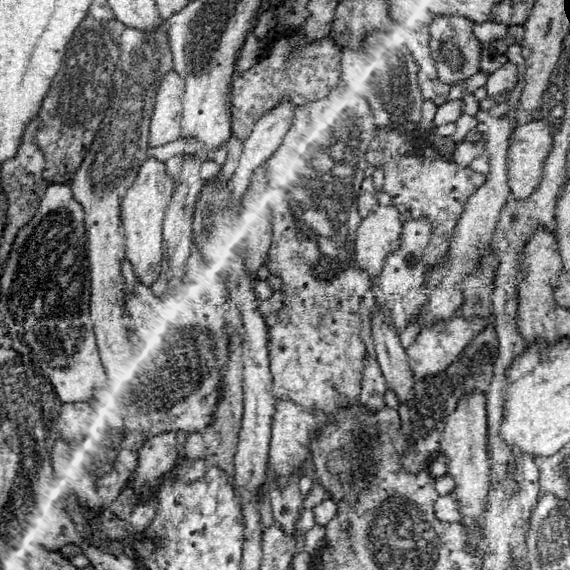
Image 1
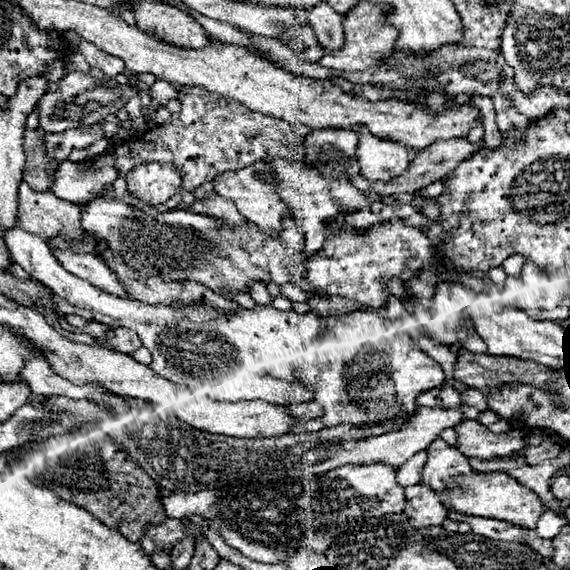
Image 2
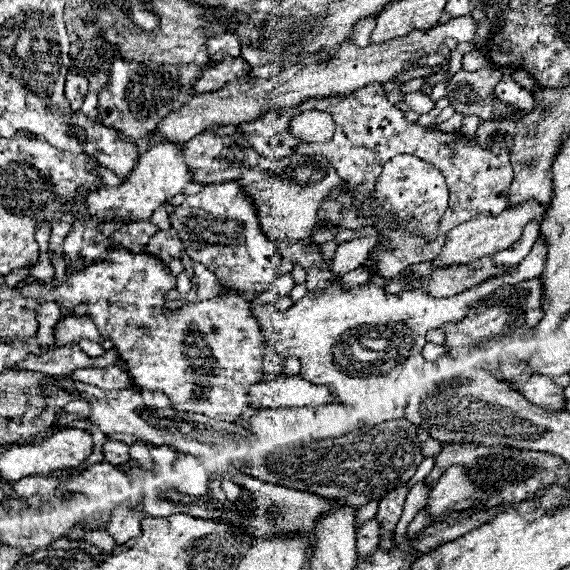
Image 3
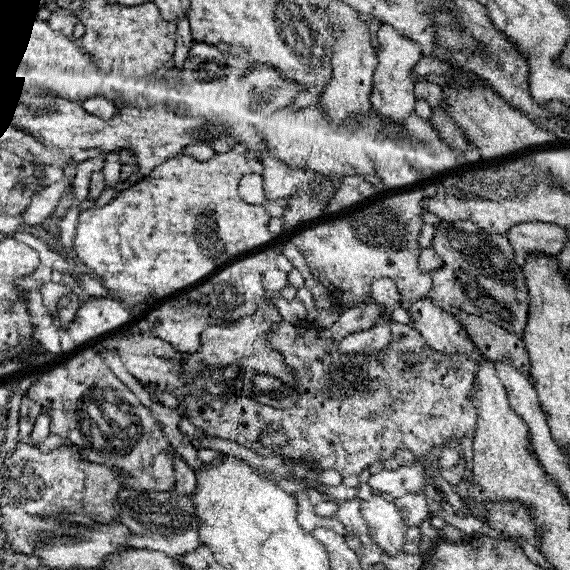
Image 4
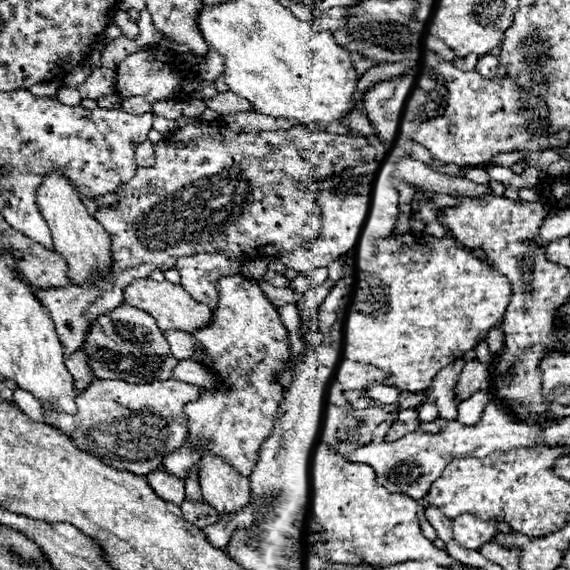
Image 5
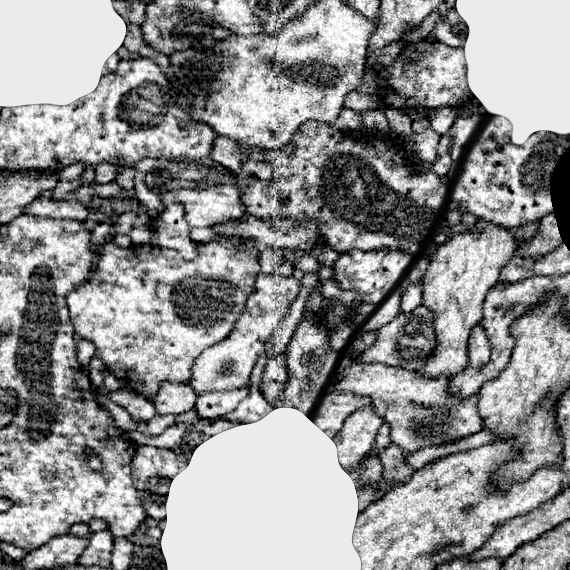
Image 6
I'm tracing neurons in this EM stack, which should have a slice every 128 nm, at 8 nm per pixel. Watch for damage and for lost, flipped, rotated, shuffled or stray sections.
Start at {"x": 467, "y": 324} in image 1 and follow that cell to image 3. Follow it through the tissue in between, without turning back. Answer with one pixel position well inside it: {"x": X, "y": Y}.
{"x": 160, "y": 174}

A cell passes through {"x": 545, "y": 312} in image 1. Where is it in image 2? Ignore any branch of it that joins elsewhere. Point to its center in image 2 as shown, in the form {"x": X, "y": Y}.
{"x": 366, "y": 39}

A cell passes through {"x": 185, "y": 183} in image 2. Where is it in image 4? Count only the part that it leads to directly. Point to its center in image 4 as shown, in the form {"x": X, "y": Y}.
{"x": 350, "y": 412}

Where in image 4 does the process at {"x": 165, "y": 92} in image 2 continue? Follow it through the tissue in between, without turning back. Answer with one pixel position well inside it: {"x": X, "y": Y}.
{"x": 412, "y": 478}

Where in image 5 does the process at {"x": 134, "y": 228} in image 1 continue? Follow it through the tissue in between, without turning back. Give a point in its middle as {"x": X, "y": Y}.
{"x": 344, "y": 432}

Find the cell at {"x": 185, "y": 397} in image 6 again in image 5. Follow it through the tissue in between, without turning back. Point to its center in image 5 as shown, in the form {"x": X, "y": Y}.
{"x": 352, "y": 375}

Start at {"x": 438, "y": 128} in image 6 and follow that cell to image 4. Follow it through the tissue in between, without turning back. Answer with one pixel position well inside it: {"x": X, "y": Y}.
{"x": 412, "y": 507}

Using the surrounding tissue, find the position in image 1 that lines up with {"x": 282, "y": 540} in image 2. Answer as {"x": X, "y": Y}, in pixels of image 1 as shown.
{"x": 25, "y": 299}

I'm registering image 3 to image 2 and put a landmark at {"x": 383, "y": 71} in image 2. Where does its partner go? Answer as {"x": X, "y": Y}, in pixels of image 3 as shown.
{"x": 188, "y": 67}

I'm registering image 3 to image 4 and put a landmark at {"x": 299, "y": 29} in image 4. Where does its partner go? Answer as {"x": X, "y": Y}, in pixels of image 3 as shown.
{"x": 234, "y": 547}

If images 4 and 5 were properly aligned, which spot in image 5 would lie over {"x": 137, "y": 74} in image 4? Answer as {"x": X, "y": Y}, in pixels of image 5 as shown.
{"x": 468, "y": 458}

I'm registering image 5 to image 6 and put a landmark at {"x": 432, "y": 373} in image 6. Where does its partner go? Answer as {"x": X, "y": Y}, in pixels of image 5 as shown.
{"x": 134, "y": 388}

